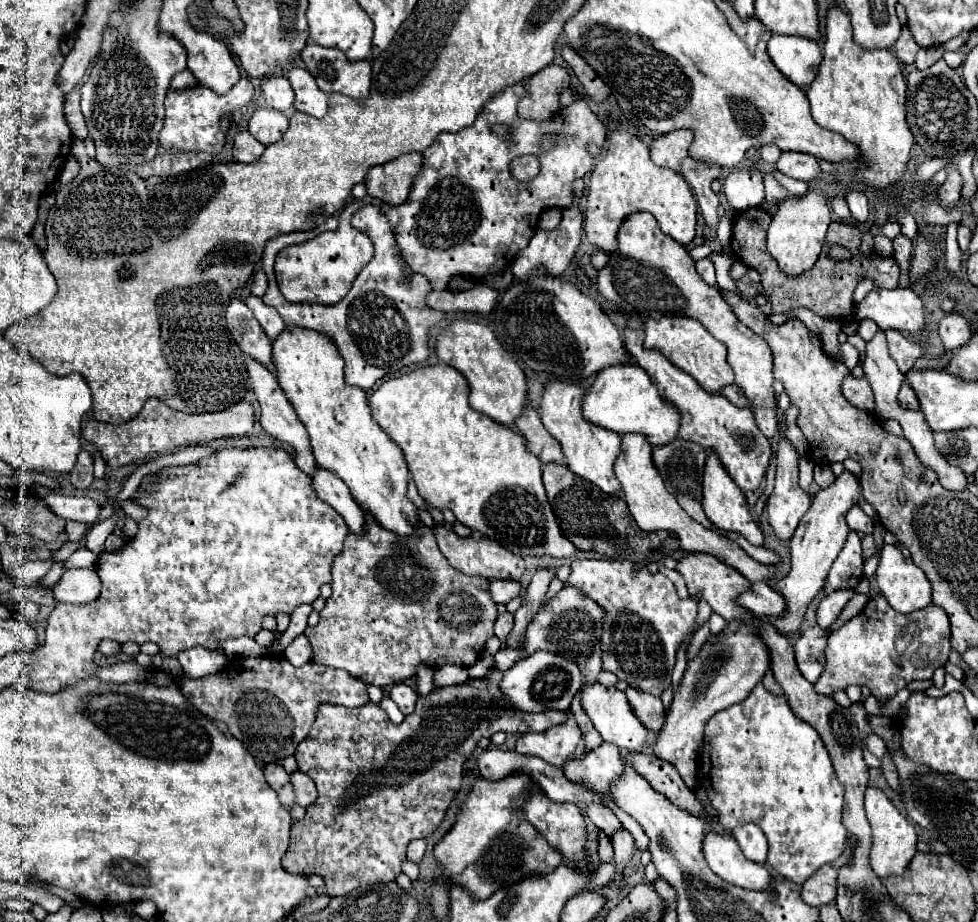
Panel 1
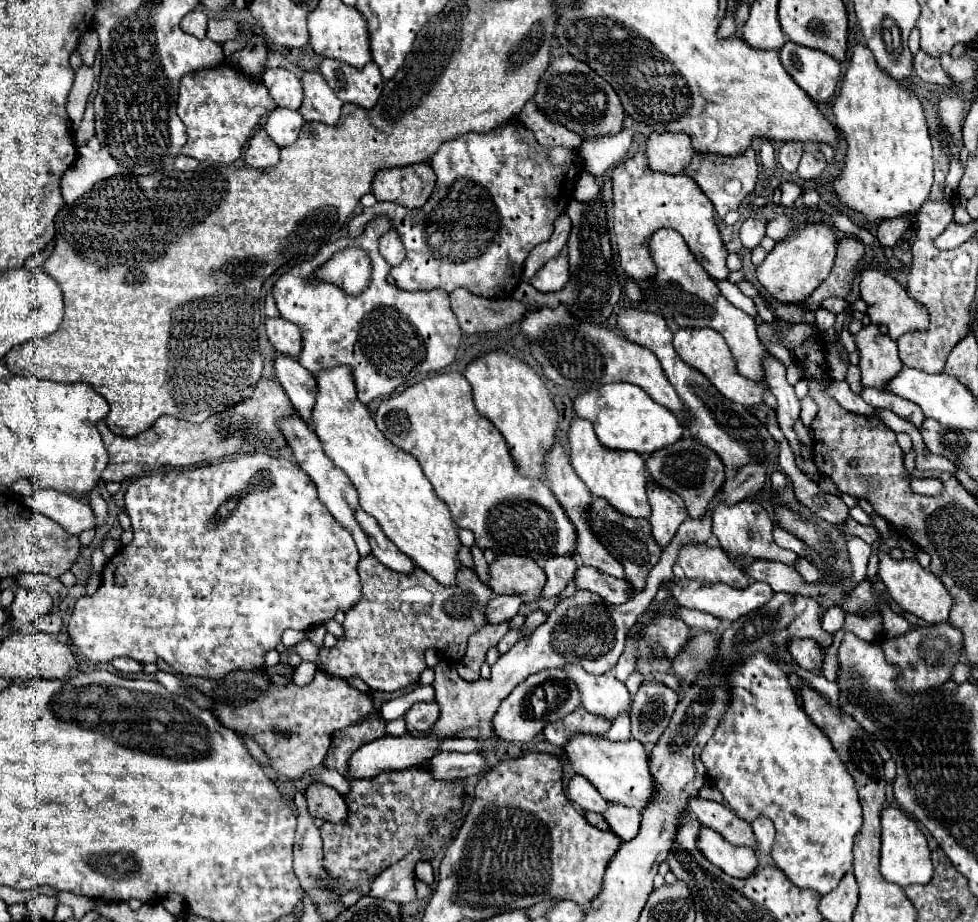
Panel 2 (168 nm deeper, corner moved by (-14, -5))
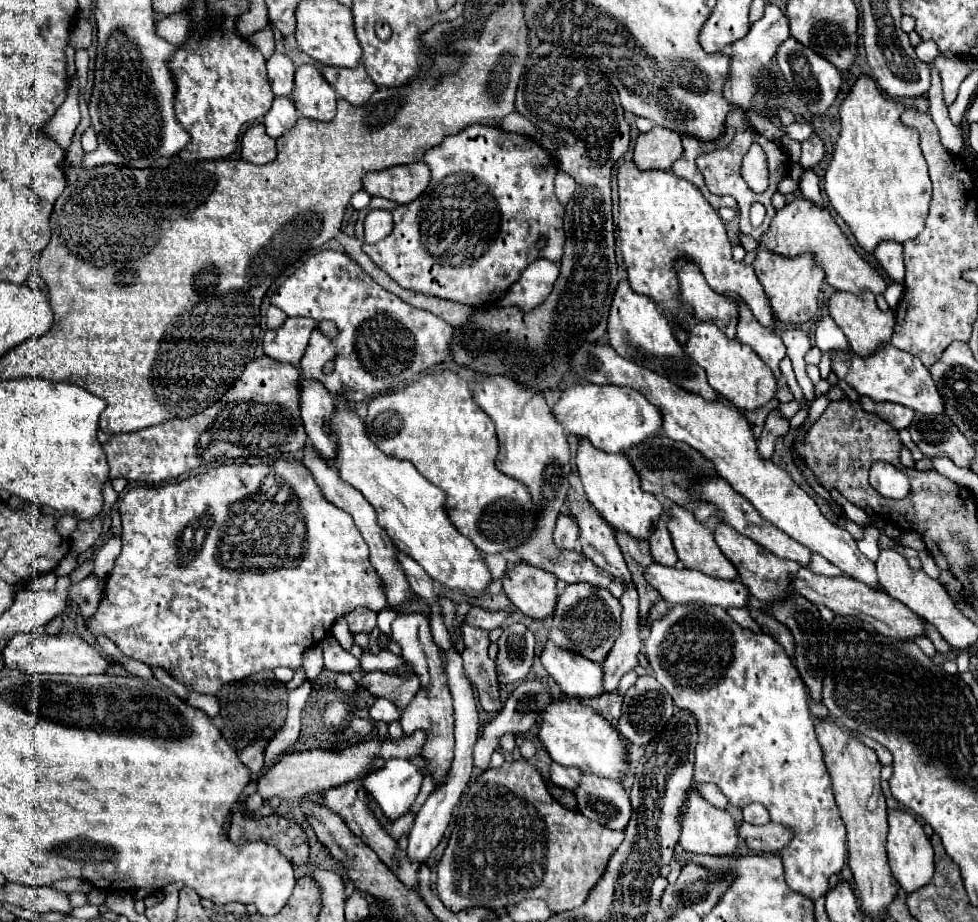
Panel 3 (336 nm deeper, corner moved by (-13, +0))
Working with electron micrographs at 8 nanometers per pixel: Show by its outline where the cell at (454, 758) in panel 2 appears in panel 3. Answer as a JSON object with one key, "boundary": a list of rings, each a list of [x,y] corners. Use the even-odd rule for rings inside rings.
{"boundary":[[[390,759],[380,771],[364,779],[366,791],[374,797],[388,821],[396,821],[408,813],[420,791],[422,775],[406,759]]]}

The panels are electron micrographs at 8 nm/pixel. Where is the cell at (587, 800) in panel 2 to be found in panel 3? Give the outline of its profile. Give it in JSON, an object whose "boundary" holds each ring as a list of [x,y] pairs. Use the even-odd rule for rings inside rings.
{"boundary":[[[558,763],[550,765],[550,779],[558,787],[564,787],[564,789],[572,791],[574,785],[578,783],[578,777],[580,777],[578,767],[564,767],[564,765],[558,765]]]}

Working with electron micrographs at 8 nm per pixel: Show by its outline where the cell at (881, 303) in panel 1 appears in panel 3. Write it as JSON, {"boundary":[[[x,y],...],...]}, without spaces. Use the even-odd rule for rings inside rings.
{"boundary":[[[794,199],[790,201],[784,209],[780,209],[772,223],[770,229],[758,239],[758,249],[752,253],[746,253],[744,263],[754,263],[756,253],[758,251],[772,251],[778,253],[782,257],[800,257],[810,253],[814,257],[814,261],[818,263],[818,267],[822,267],[824,275],[826,275],[826,283],[834,289],[840,291],[850,291],[850,293],[862,293],[864,289],[872,291],[874,295],[884,293],[884,287],[888,284],[880,275],[878,271],[868,265],[848,243],[848,239],[844,237],[844,233],[840,231],[840,227],[836,225],[836,221],[832,219],[828,209],[820,209],[816,207],[812,201],[808,199]]]}

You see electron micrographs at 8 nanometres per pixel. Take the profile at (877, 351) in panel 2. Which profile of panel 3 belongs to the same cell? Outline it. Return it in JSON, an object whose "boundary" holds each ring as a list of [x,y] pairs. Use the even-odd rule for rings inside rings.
{"boundary":[[[836,291],[830,301],[828,301],[828,311],[830,317],[836,321],[836,325],[844,331],[850,347],[858,355],[870,355],[870,351],[878,349],[878,343],[888,343],[894,331],[894,313],[882,313],[876,307],[874,295],[870,291],[864,291],[860,295],[846,293],[846,291]]]}

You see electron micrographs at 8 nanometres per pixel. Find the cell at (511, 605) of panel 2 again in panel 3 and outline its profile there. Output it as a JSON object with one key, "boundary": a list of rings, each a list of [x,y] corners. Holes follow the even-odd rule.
{"boundary":[[[472,607],[466,613],[464,623],[478,627],[482,631],[492,631],[492,629],[500,627],[508,619],[508,615],[510,613],[506,613],[506,611],[486,611],[486,609],[480,609],[480,607]]]}

